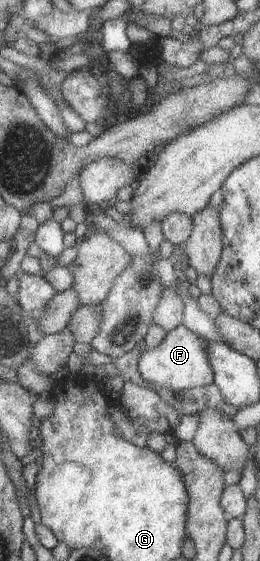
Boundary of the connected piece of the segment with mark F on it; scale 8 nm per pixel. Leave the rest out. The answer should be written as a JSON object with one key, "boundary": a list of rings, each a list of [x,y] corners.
{"boundary":[[[179,324],[164,335],[161,344],[140,354],[136,368],[142,381],[159,388],[188,390],[203,387],[213,383],[206,349],[203,339]]]}

